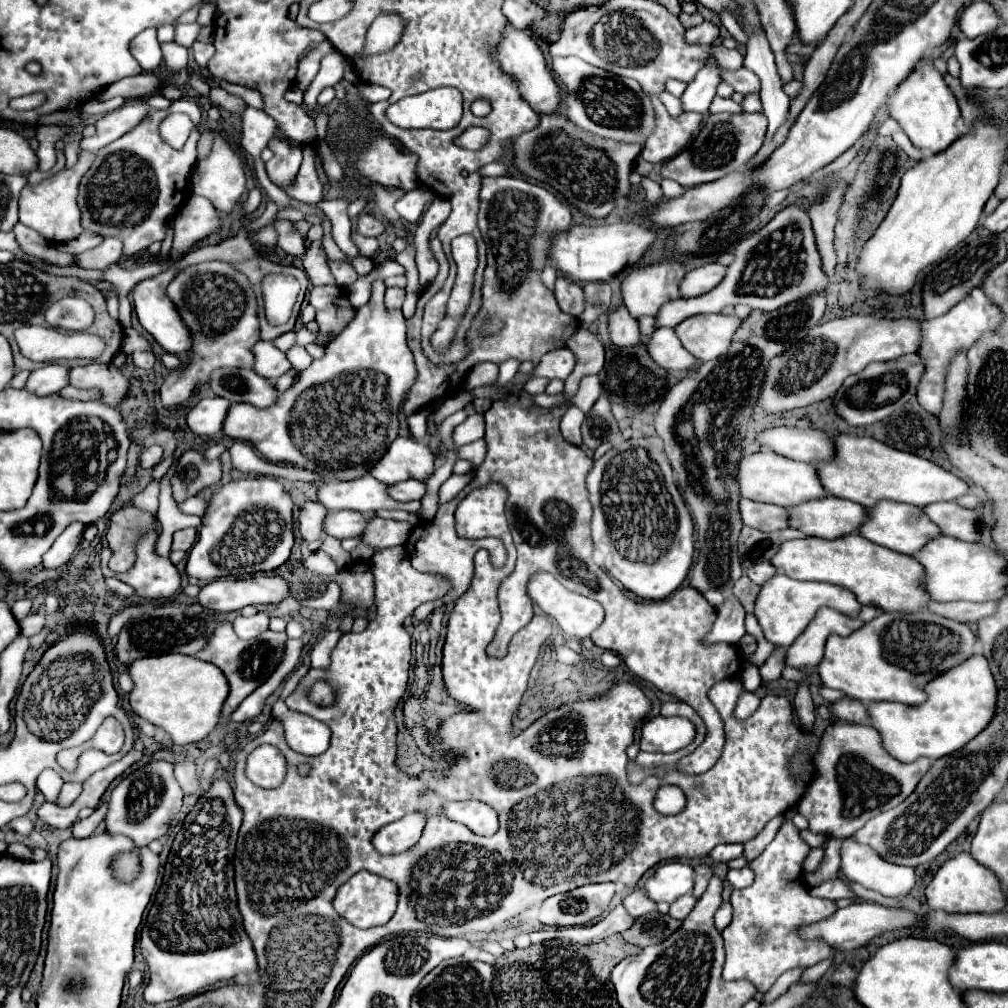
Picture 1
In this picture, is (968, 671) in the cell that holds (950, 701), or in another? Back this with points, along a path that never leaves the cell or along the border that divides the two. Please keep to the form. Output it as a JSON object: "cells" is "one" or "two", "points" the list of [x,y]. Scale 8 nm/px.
{"cells":"one","points":[[959,686]]}

